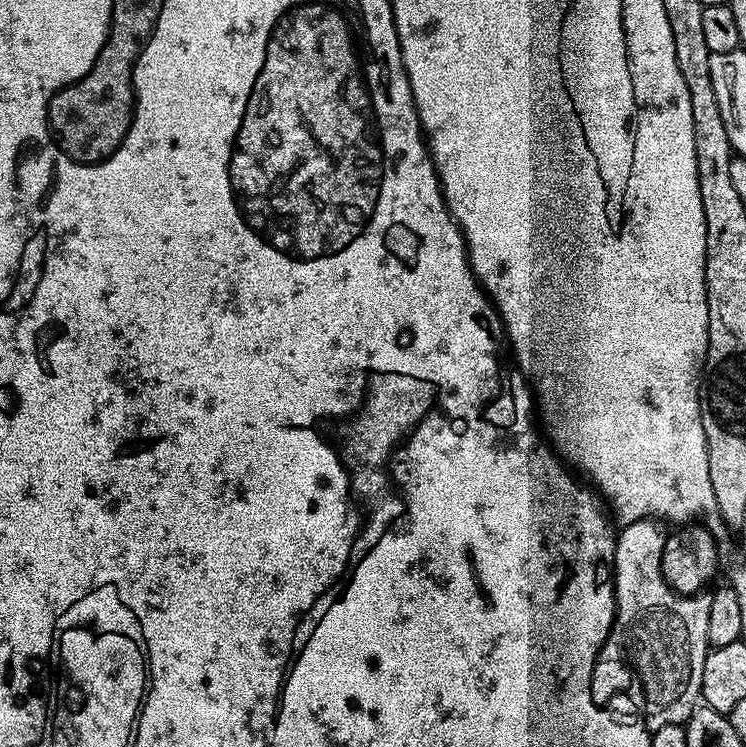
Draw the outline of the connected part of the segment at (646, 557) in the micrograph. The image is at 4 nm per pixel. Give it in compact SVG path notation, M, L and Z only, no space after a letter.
M649 518L639 520L633 524L625 524L616 532L616 549L614 550L614 583L616 586L616 620L612 623L610 634L606 642L600 648L600 653L596 656L596 665L592 671L592 698L597 702L608 702L611 696L616 696L619 692L629 692L634 703L640 707L639 715L645 728L655 730L662 726L674 726L675 724L687 725L688 719L692 717L692 711L697 708L701 699L700 687L702 686L702 666L706 666L706 658L710 651L708 639L706 638L706 618L710 618L710 595L699 594L692 596L682 596L674 592L667 584L663 576L663 552L666 541L666 533L657 521Z

